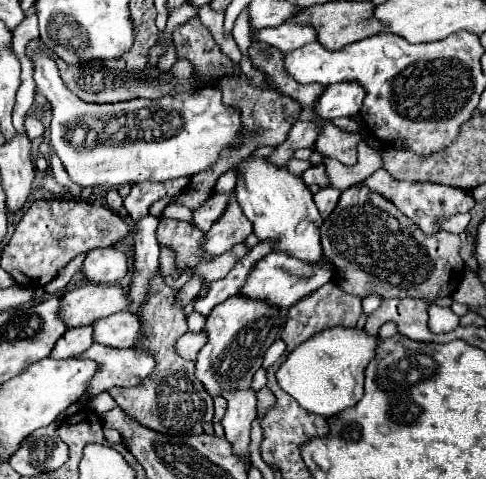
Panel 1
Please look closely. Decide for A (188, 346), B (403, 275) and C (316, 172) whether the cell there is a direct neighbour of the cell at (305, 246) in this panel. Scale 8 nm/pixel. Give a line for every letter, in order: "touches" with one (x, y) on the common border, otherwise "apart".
A: apart
B: touches (320, 241)
C: touches (303, 182)

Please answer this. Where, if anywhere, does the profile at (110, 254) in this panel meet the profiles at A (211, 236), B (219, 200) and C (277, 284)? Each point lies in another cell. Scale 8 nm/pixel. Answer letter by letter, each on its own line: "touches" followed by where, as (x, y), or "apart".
A: apart
B: apart
C: apart

